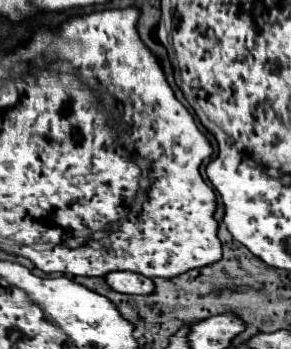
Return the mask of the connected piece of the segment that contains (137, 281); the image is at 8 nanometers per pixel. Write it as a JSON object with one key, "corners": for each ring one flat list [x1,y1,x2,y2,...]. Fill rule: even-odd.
{"corners":[[113,271,107,273,105,283,119,293,129,293,129,295,145,295,151,293,153,285,151,279,139,275,139,273,131,273,131,271]]}

